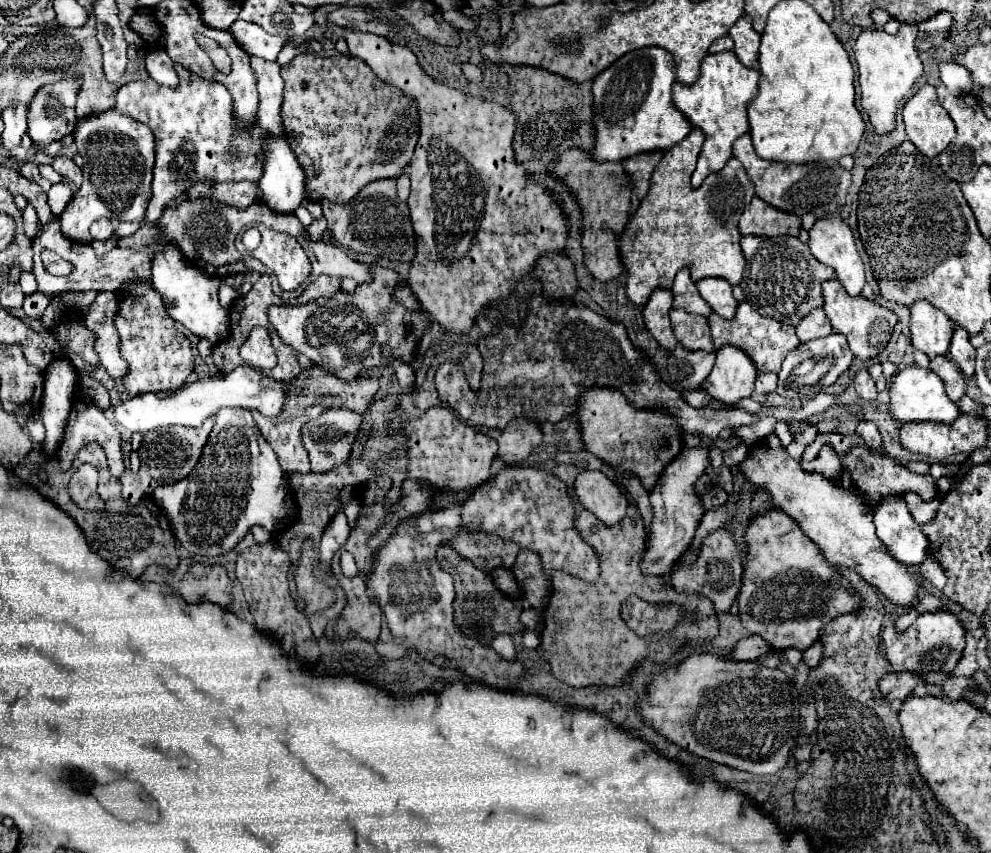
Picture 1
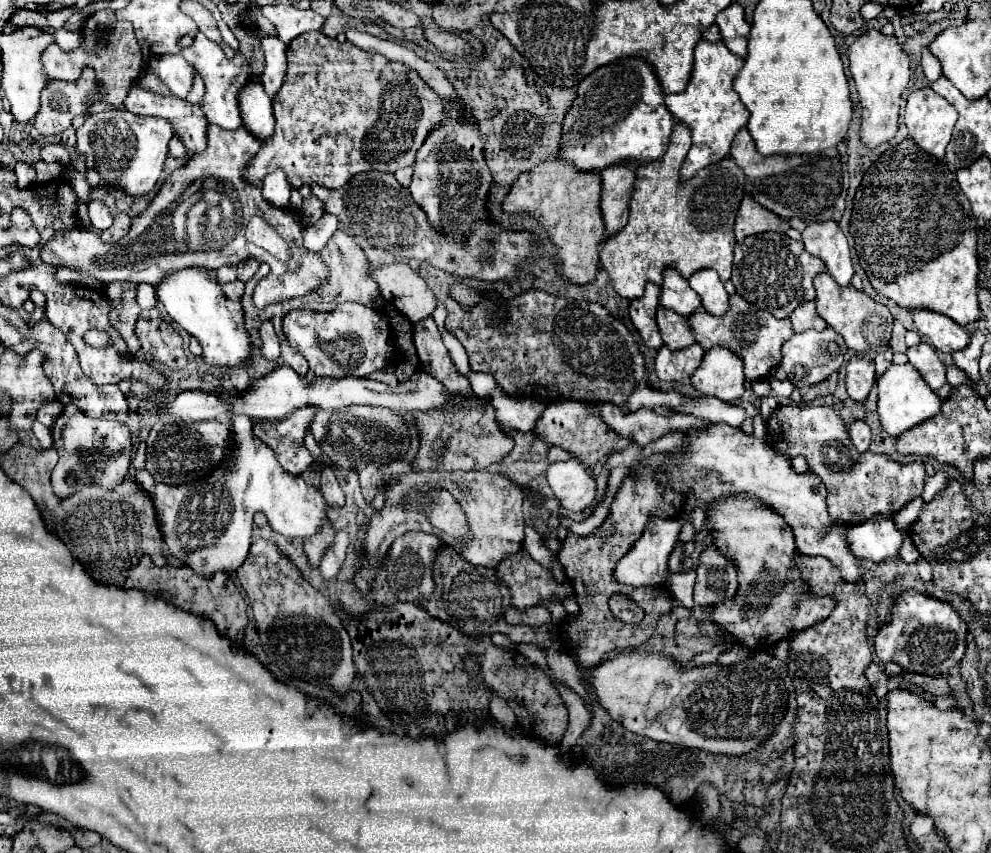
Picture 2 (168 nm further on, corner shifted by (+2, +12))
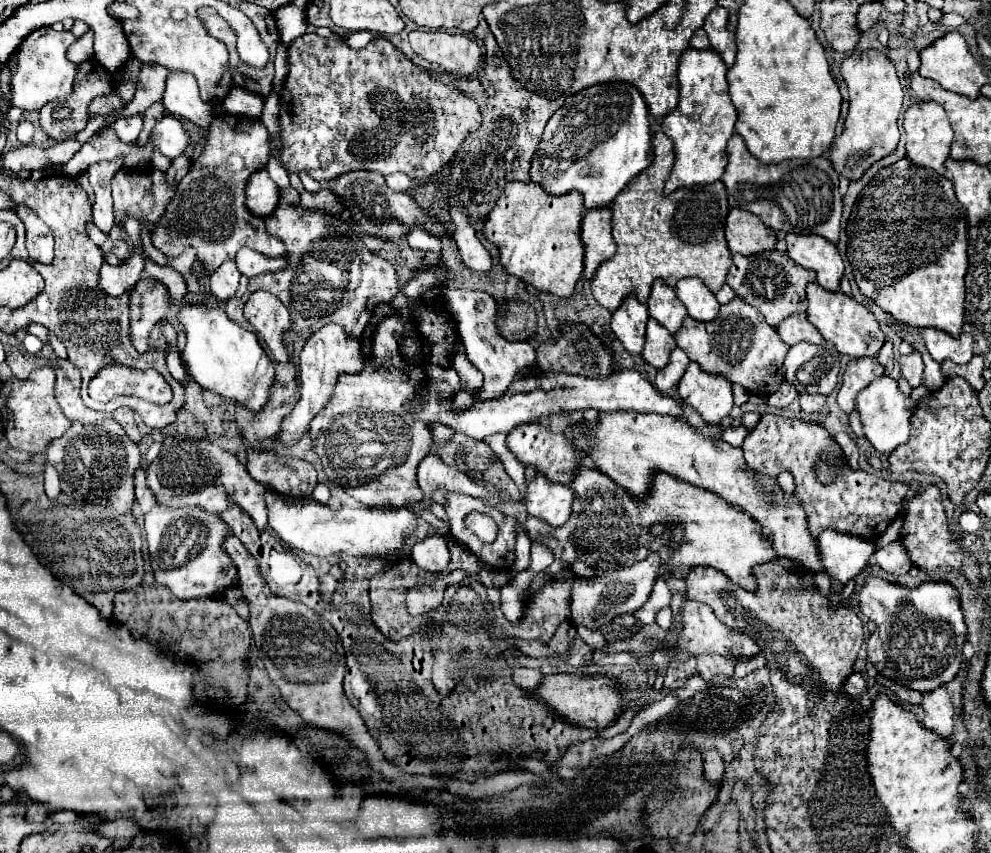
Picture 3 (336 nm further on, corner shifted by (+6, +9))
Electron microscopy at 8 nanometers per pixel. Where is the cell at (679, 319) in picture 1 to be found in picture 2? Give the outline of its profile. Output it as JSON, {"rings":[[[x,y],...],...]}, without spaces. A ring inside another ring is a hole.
{"rings":[[[657,308],[657,326],[663,338],[663,344],[671,350],[681,350],[691,346],[693,332],[689,332],[687,318],[677,316],[677,312],[669,312],[665,308]]]}

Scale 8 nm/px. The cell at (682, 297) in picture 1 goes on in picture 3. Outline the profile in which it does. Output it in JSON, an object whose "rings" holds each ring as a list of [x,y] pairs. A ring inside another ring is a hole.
{"rings":[[[661,279],[653,283],[653,291],[647,301],[647,307],[649,307],[649,315],[655,317],[663,327],[667,327],[669,333],[677,333],[683,319],[687,317],[685,305],[677,301],[677,291],[661,283]]]}

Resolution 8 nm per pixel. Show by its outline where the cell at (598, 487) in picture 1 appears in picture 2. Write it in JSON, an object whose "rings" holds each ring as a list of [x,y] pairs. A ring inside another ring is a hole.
{"rings":[[[573,458],[549,464],[547,482],[565,510],[581,512],[595,498],[595,478]]]}

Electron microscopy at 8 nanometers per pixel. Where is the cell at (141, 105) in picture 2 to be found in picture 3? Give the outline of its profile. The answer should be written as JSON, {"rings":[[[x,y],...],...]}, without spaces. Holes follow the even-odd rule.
{"rings":[[[135,113],[131,117],[117,119],[113,123],[113,127],[115,127],[115,131],[117,131],[117,135],[119,135],[121,141],[131,143],[131,141],[135,141],[139,137],[139,133],[143,129],[143,113]]]}

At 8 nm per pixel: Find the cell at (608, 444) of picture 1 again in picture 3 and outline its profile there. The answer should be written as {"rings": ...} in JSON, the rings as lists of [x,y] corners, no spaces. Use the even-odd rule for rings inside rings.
{"rings":[[[525,423],[521,427],[515,427],[507,435],[507,447],[523,465],[535,465],[539,473],[543,473],[549,481],[555,481],[555,483],[571,485],[575,477],[575,469],[579,469],[581,451],[575,447],[569,431],[553,433],[549,427],[543,427],[541,423]]]}

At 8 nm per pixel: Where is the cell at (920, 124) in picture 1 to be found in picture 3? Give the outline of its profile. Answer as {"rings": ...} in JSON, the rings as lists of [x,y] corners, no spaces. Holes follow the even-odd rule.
{"rings":[[[929,101],[913,103],[903,115],[903,129],[907,141],[907,157],[919,167],[929,167],[939,175],[943,175],[945,171],[943,163],[949,157],[949,147],[953,141],[953,129],[949,125],[949,117],[945,115],[945,109],[939,103],[929,103]]]}

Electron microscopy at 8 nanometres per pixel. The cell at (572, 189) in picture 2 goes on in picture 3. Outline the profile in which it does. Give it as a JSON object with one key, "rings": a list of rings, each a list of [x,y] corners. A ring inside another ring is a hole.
{"rings":[[[507,183],[493,211],[485,221],[485,237],[499,247],[501,265],[515,277],[559,297],[573,295],[577,281],[583,277],[585,247],[581,241],[581,221],[585,203],[573,191],[565,195],[549,195],[537,183]]]}

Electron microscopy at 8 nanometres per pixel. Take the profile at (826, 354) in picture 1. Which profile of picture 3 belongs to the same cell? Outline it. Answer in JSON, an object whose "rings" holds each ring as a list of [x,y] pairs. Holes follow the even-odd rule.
{"rings":[[[829,341],[819,345],[797,343],[783,361],[785,379],[797,387],[797,393],[829,395],[837,385],[839,357],[839,351]]]}

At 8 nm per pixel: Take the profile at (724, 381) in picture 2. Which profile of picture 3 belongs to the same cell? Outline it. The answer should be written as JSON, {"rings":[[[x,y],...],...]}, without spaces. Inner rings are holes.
{"rings":[[[697,363],[689,365],[677,389],[683,403],[697,409],[707,423],[721,423],[733,407],[729,379],[723,375],[707,375]]]}

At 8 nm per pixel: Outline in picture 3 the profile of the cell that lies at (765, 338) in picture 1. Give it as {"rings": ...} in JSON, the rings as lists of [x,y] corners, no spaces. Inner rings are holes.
{"rings":[[[735,297],[727,305],[721,305],[721,313],[715,321],[703,323],[687,317],[683,327],[675,333],[677,345],[689,355],[691,361],[699,363],[709,373],[721,373],[731,383],[743,385],[749,393],[771,395],[785,381],[783,359],[789,351],[787,343],[781,343],[777,329],[771,327],[761,311]]]}

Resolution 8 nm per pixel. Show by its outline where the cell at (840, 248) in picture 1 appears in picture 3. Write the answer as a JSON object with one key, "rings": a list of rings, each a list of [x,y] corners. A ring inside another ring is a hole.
{"rings":[[[787,233],[787,253],[801,267],[817,271],[817,283],[827,291],[839,291],[843,277],[843,259],[835,243],[821,239],[821,235]]]}

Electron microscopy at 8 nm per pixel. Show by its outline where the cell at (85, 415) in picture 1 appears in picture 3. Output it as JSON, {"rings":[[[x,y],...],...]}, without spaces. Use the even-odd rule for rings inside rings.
{"rings":[[[105,419],[95,425],[73,423],[61,439],[53,439],[53,443],[49,443],[47,459],[59,471],[61,491],[65,495],[85,503],[111,507],[121,515],[131,511],[135,499],[133,471],[141,465],[141,457],[137,443],[125,435],[117,421]]]}

